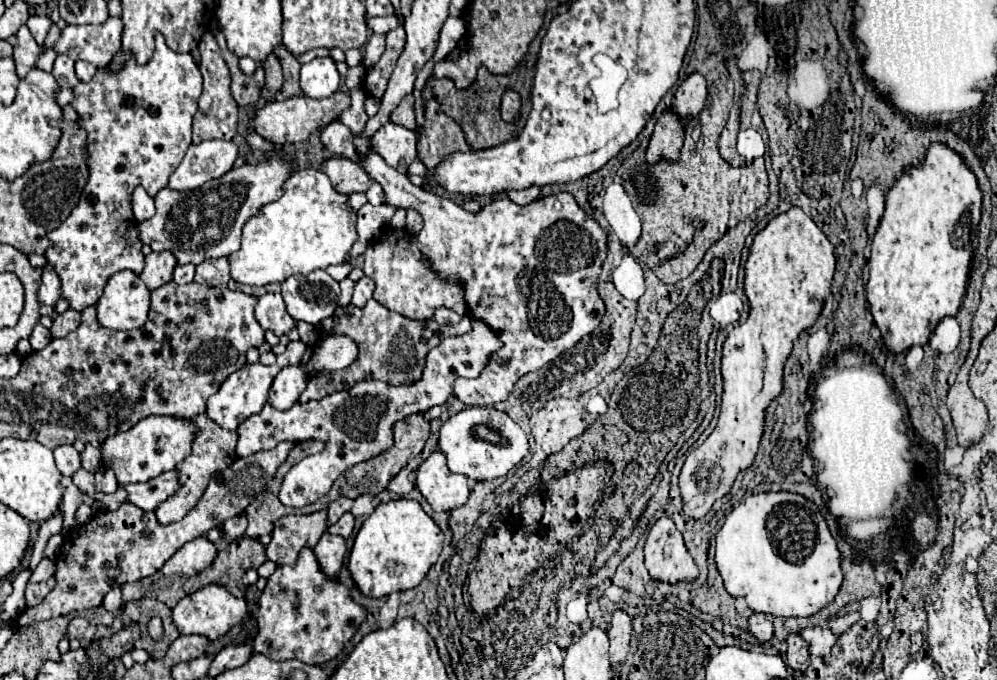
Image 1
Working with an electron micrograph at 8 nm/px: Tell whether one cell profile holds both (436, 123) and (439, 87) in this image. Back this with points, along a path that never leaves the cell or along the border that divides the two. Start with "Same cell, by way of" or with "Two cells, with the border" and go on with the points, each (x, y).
Two cells, with the border (425, 104), (432, 97), (435, 97), (439, 101), (440, 109), (461, 126), (465, 140), (469, 143), (472, 150)

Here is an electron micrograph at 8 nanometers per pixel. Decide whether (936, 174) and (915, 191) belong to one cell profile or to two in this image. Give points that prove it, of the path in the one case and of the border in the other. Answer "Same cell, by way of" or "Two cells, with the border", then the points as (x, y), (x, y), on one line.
Same cell, by way of (925, 184)

